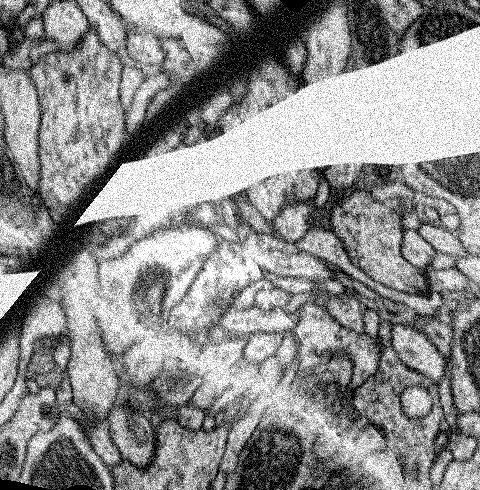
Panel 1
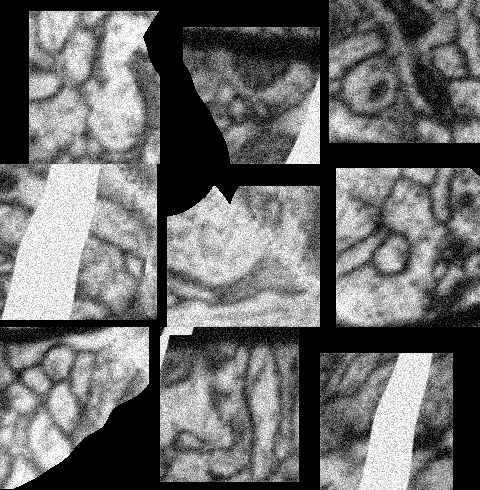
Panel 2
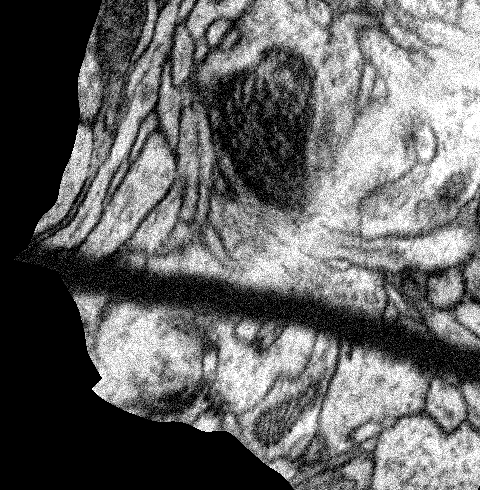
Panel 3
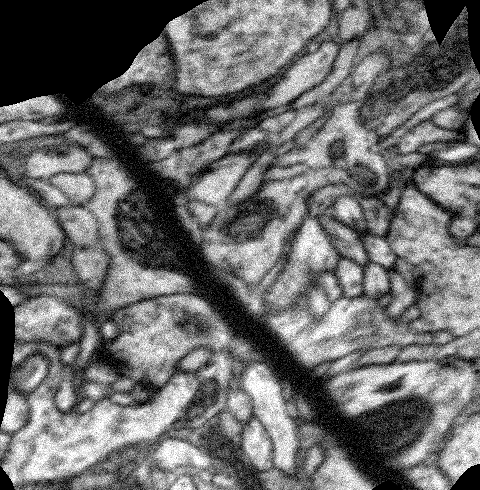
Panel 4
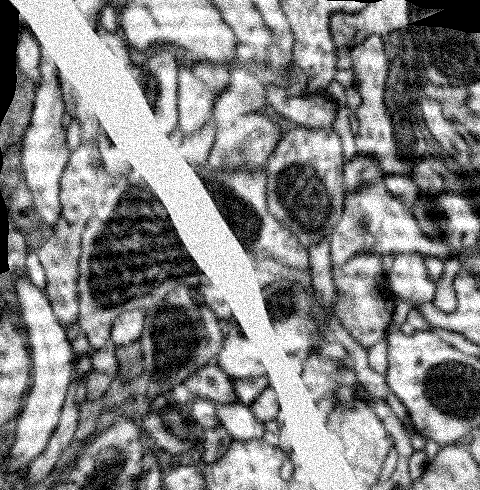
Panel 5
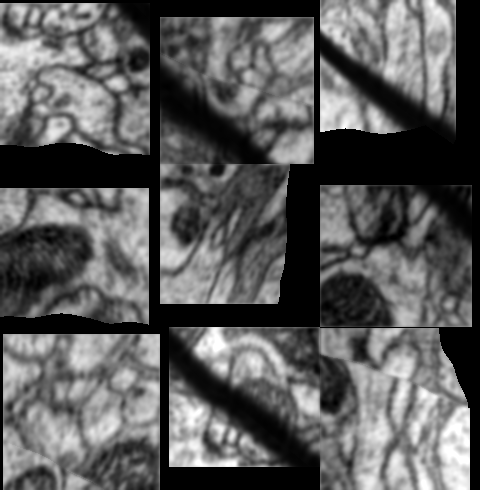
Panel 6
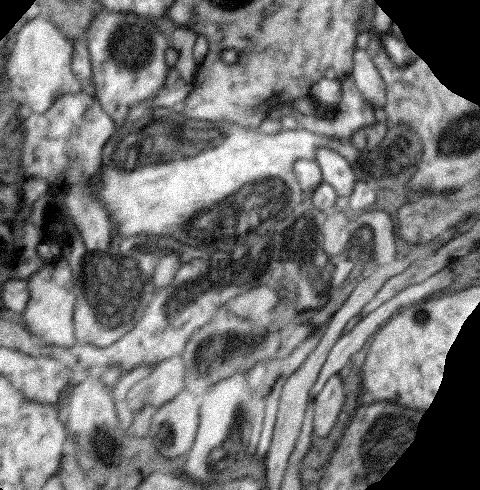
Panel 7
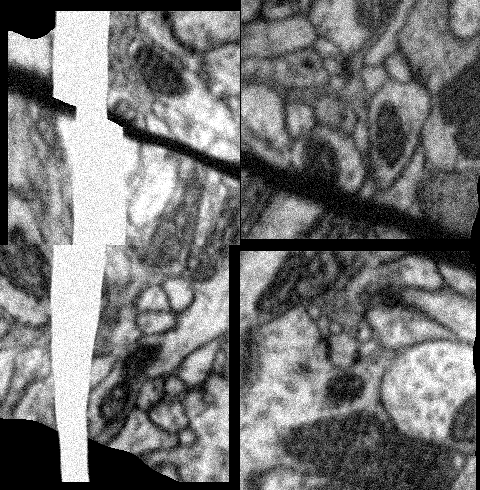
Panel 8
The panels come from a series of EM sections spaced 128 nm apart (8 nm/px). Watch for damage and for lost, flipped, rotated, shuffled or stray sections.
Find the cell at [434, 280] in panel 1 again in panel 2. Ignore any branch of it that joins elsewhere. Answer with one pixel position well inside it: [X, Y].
[15, 396]

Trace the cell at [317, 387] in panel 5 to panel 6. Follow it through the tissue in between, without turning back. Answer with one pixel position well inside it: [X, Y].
[217, 432]

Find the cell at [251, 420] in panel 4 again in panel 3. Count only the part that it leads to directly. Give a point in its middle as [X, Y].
[471, 315]

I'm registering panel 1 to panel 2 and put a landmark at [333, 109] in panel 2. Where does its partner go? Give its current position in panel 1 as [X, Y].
[129, 461]

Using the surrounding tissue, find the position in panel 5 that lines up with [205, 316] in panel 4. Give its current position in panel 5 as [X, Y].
[295, 205]

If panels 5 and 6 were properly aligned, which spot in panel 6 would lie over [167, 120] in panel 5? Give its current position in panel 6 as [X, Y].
[168, 229]

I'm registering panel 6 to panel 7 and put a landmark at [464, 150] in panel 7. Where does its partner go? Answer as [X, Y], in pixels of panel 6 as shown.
[327, 106]

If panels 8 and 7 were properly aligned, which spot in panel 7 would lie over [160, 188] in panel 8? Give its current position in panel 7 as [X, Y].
[209, 306]

